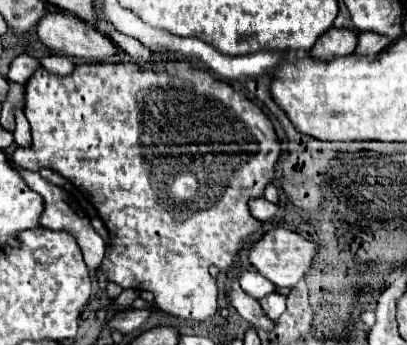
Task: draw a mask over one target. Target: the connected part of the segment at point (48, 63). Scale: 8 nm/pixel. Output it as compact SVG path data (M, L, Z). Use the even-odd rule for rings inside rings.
M47 56L47 58L41 58L41 66L47 68L49 72L57 74L57 76L69 76L75 70L75 64L69 58L63 58L63 56Z

